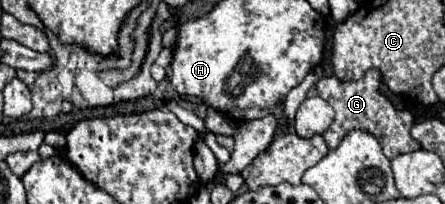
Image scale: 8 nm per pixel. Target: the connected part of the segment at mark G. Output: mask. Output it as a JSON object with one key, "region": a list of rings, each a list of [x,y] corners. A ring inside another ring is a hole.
{"region":[[[371,69],[363,75],[363,79],[359,81],[339,81],[337,77],[323,77],[319,79],[319,83],[315,85],[319,95],[333,107],[335,111],[335,121],[333,125],[323,133],[325,137],[325,143],[329,149],[337,149],[341,139],[351,133],[353,129],[361,129],[361,131],[367,131],[371,135],[375,135],[375,139],[379,139],[381,147],[383,147],[383,153],[393,159],[401,153],[411,153],[415,149],[421,149],[421,145],[411,139],[409,135],[409,129],[413,127],[413,115],[409,111],[399,111],[391,105],[389,99],[385,99],[379,91],[379,83],[381,83],[381,77],[379,77],[379,71],[377,69]]]}

